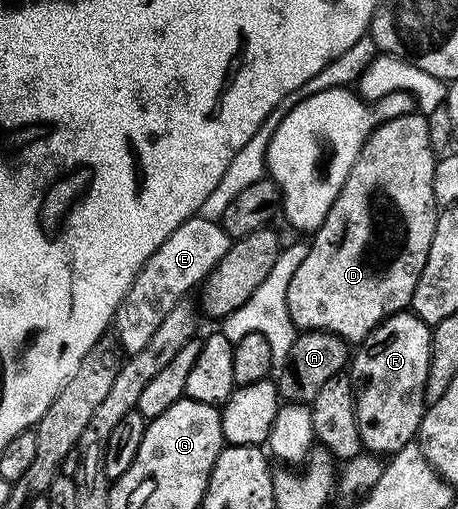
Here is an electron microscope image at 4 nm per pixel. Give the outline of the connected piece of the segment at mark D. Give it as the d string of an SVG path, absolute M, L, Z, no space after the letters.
M417 111L388 119L371 131L324 223L313 230L314 241L309 242L310 250L304 255L304 263L296 267L292 283L288 283L286 302L295 330L315 329L334 333L347 343L361 343L385 317L410 309L420 271L424 271L424 263L428 263L428 247L432 247L436 216L432 195L435 160L436 152L429 143L428 123Z

